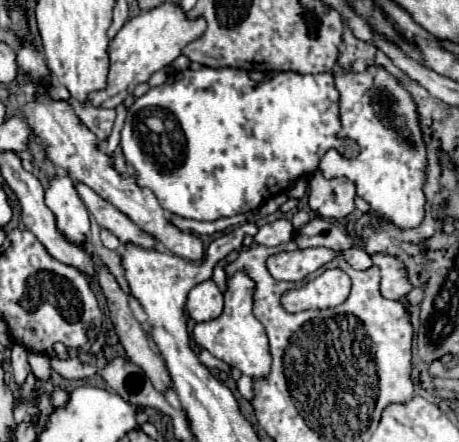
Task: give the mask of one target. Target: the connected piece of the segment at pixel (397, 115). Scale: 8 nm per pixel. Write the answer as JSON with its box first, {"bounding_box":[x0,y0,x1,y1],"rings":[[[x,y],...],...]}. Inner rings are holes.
{"bounding_box":[320,66,426,228],"rings":[[[370,66],[366,72],[344,72],[336,80],[340,92],[340,138],[352,138],[360,146],[356,158],[344,158],[338,150],[328,150],[320,160],[324,178],[346,176],[356,184],[356,194],[362,196],[372,210],[384,214],[400,228],[416,228],[424,218],[424,180],[426,180],[426,150],[418,126],[416,104],[412,96],[380,66]]]}

